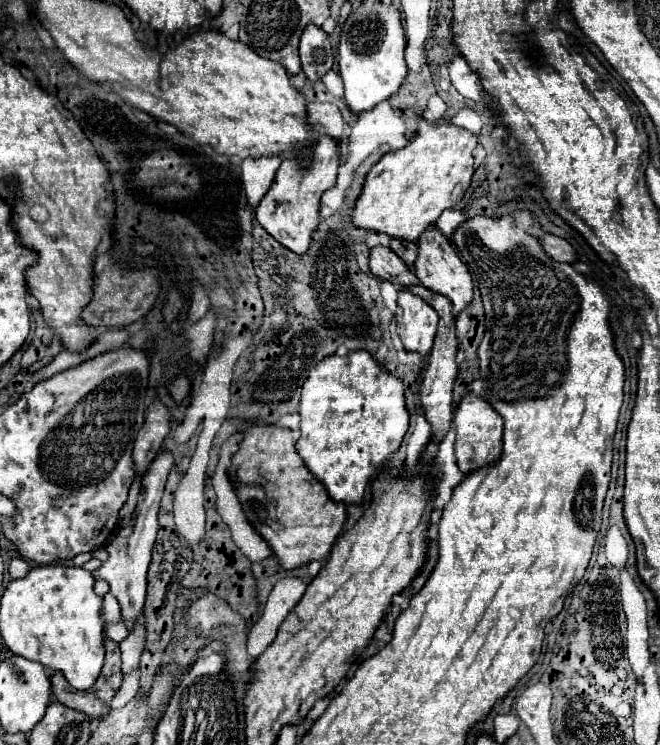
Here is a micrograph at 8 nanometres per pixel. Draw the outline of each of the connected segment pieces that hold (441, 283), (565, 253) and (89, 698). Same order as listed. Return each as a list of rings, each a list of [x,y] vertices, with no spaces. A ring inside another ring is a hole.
[[[436,227],[426,229],[418,239],[418,259],[414,263],[414,275],[418,277],[418,281],[426,289],[448,297],[450,303],[452,303],[452,313],[454,315],[458,315],[472,301],[472,277],[470,277],[470,271],[458,259],[458,255],[456,255],[454,247],[450,245],[450,241]]]
[[[548,233],[540,235],[538,241],[544,243],[544,251],[548,253],[548,257],[552,257],[552,259],[556,259],[560,263],[574,263],[576,253],[574,253],[574,249],[572,249],[572,245],[568,241],[564,241],[564,239],[556,237],[556,235],[548,235]]]
[[[106,639],[104,645],[106,645],[106,661],[102,673],[94,681],[94,687],[88,689],[88,693],[76,693],[76,689],[72,689],[68,681],[64,681],[62,673],[54,673],[52,677],[52,693],[56,695],[56,701],[66,705],[68,709],[86,713],[90,719],[104,719],[108,715],[112,697],[122,685],[120,647],[110,639]]]

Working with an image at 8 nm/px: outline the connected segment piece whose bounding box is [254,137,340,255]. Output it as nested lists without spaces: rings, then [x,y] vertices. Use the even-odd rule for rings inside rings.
[[[320,137],[312,147],[312,163],[308,169],[300,167],[300,161],[286,159],[282,161],[270,191],[264,195],[254,215],[258,223],[286,249],[302,255],[308,251],[312,233],[320,223],[320,197],[336,183],[338,173],[338,145],[330,137]]]

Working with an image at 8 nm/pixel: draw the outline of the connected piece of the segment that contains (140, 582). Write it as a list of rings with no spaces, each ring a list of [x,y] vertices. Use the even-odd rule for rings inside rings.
[[[168,451],[158,453],[158,457],[150,463],[150,469],[142,479],[142,489],[140,489],[140,497],[132,521],[114,533],[116,537],[110,539],[110,559],[102,563],[102,567],[94,573],[94,577],[102,577],[110,583],[110,593],[118,599],[122,609],[122,619],[128,623],[128,629],[132,629],[134,623],[144,615],[146,571],[152,559],[152,547],[158,531],[156,515],[158,515],[158,507],[160,507],[160,499],[164,493],[164,483],[170,467],[172,467],[172,455]]]

